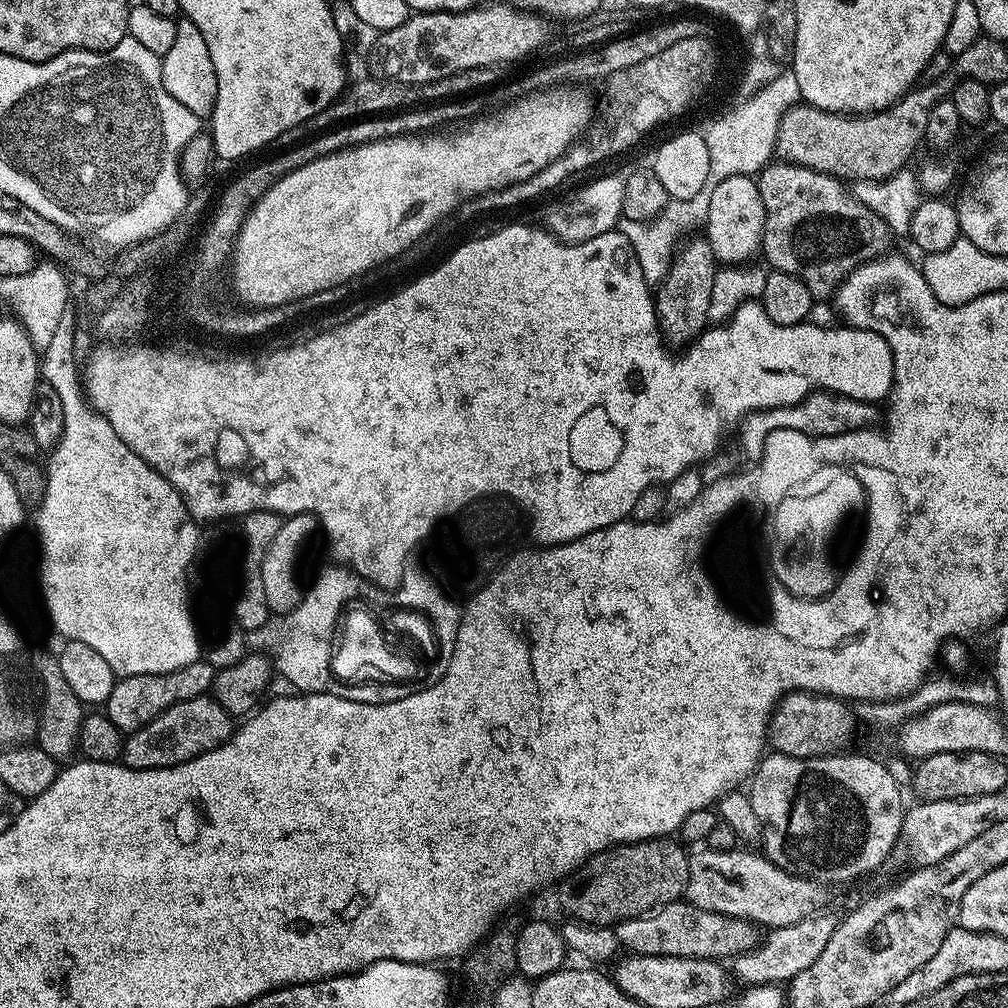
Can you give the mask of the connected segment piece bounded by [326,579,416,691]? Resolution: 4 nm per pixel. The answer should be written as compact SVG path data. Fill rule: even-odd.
M362 579L357 588L357 593L349 602L354 602L356 608L342 610L342 623L330 628L326 635L327 665L331 670L330 678L333 683L342 689L384 687L389 689L406 690L406 674L410 676L410 682L414 687L416 678L416 666L410 660L388 656L382 646L382 638L378 634L378 626L374 624L374 610L372 610L372 598L366 590L366 580ZM396 676L396 686L394 686Z

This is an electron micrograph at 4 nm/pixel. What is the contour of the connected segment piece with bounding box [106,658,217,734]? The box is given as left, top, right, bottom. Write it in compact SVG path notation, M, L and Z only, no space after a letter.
M201 658L190 662L190 666L182 666L166 674L121 676L110 690L106 715L110 718L110 722L114 722L114 726L118 726L121 734L137 732L139 728L146 726L154 718L158 718L158 714L162 714L170 706L211 693L216 674L217 669Z

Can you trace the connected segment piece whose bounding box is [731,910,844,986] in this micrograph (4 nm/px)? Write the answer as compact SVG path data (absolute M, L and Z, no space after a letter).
M821 910L810 918L802 918L802 922L794 922L794 926L771 929L761 939L760 943L749 952L735 957L731 961L732 972L744 983L744 986L755 986L758 984L783 985L791 982L806 966L814 966L818 954L826 950L826 942L830 942L830 934L834 934L836 926L843 920L843 913L828 912Z

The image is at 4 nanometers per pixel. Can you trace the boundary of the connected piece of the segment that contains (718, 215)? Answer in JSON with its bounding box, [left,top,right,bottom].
[704,175,765,265]

